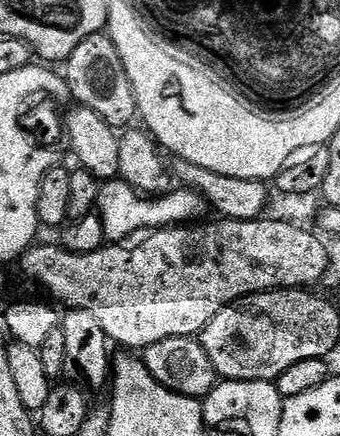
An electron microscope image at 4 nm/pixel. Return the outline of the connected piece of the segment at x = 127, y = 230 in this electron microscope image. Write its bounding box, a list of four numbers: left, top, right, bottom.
[95,179,209,244]

